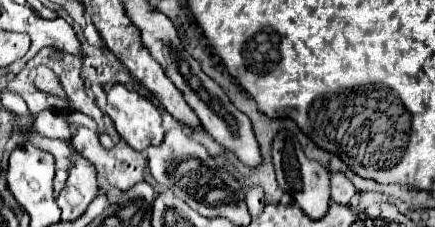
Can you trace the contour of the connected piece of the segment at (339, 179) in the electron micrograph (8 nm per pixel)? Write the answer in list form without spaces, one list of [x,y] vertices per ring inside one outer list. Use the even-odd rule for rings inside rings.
[[[331,174],[331,200],[337,204],[351,204],[353,196],[357,194],[355,186],[345,174]]]

